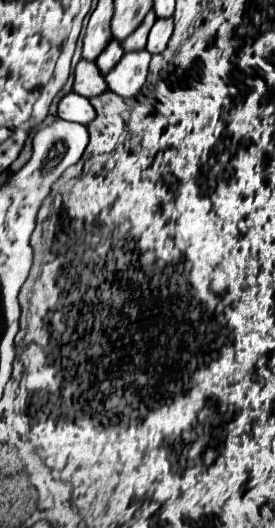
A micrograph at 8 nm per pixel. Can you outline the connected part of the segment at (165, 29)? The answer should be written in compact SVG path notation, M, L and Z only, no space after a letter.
M171 17L169 19L157 19L155 25L153 25L153 29L151 29L151 33L149 33L147 51L151 55L161 53L167 47L167 43L171 39L171 33L173 33L173 19Z

